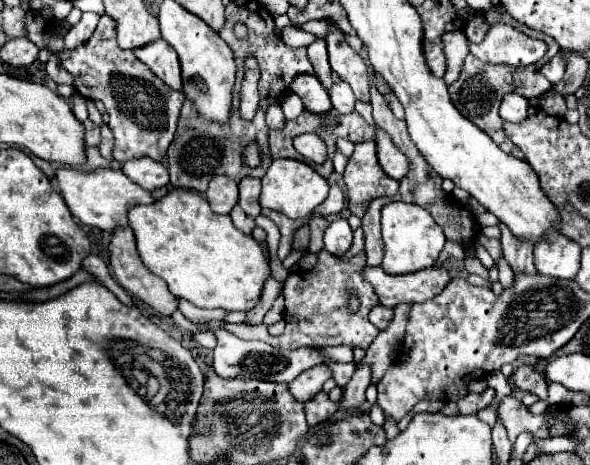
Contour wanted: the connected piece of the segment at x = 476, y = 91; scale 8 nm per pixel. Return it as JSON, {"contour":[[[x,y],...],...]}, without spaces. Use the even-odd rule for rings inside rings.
{"contour":[[[547,36],[543,40],[549,46],[547,56],[543,60],[539,60],[539,64],[529,64],[527,68],[507,68],[507,66],[483,64],[481,60],[475,60],[475,56],[469,54],[465,58],[459,78],[449,86],[449,96],[451,96],[451,102],[455,104],[455,108],[467,120],[471,120],[475,126],[479,126],[485,134],[489,134],[503,152],[513,154],[515,158],[523,158],[523,152],[519,148],[515,148],[515,144],[511,144],[511,140],[507,140],[507,136],[503,132],[503,120],[499,118],[499,104],[505,94],[521,94],[525,98],[539,98],[539,96],[543,96],[543,92],[547,92],[547,88],[551,88],[551,82],[539,74],[539,68],[543,66],[543,62],[551,60],[561,48],[559,48],[559,44],[555,44],[555,40],[551,40]]]}

